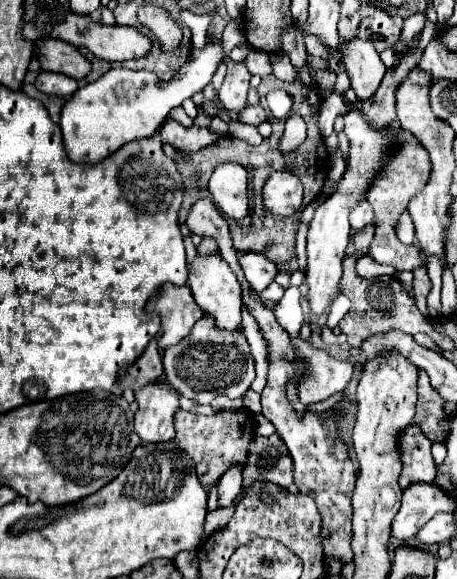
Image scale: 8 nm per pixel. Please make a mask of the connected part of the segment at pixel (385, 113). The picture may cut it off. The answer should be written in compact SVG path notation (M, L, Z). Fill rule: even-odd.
M427 21L423 31L421 31L421 39L417 43L415 49L411 49L405 59L399 61L399 65L395 69L389 69L375 99L371 101L363 101L359 105L361 115L365 115L365 119L369 119L369 123L373 123L373 127L381 127L381 125L393 125L395 123L395 89L397 83L401 83L405 79L405 75L411 71L413 65L419 63L421 53L425 49L425 45L437 35L437 25Z

